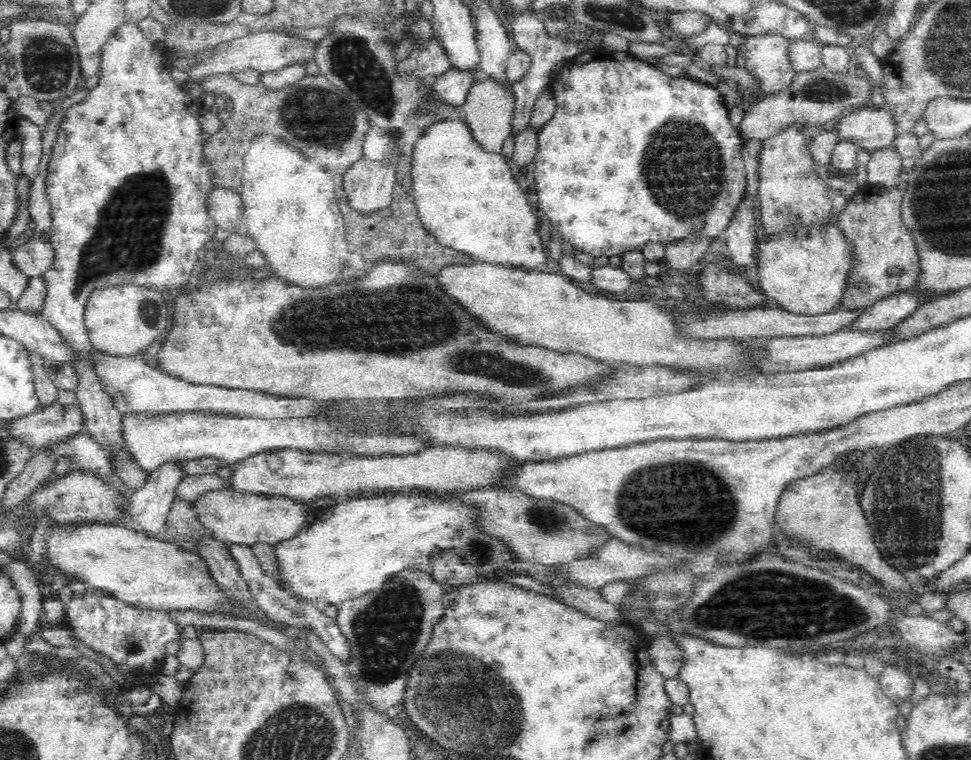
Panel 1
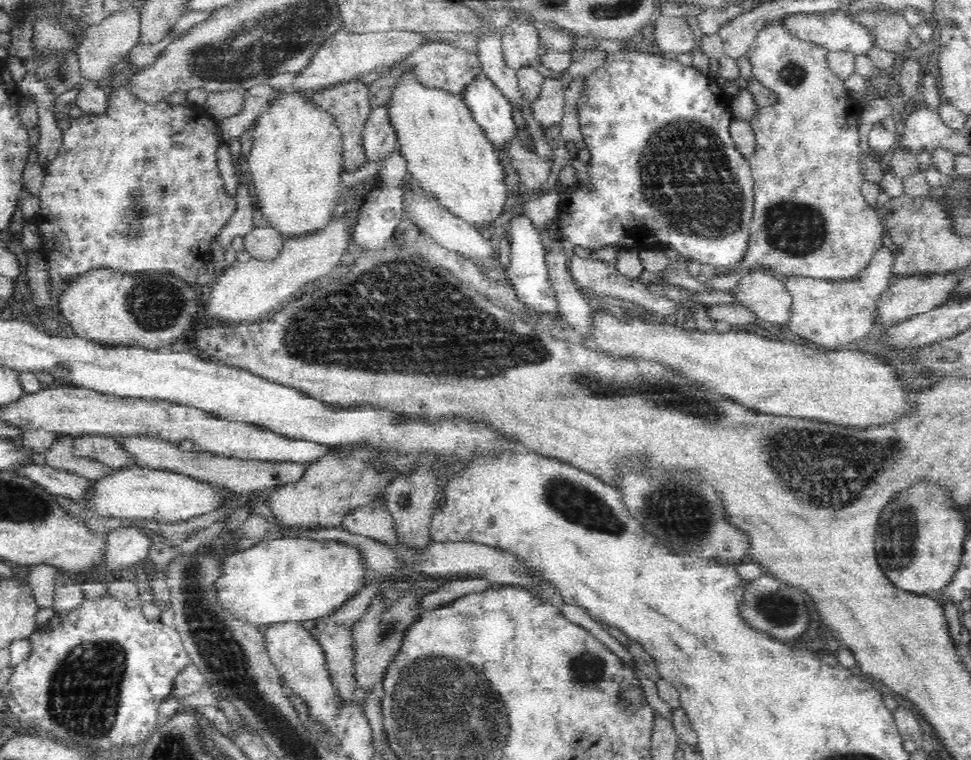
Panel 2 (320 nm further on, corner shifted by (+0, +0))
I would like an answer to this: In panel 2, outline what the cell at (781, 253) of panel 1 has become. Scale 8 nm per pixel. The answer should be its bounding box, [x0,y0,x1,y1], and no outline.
[782,246,893,350]

